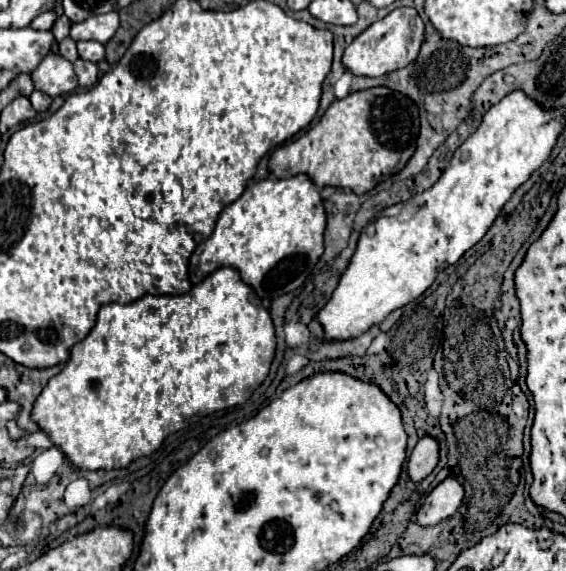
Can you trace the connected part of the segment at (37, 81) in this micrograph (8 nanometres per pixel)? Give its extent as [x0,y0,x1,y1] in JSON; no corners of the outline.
[31,54,77,98]

